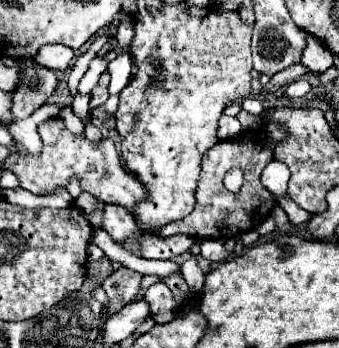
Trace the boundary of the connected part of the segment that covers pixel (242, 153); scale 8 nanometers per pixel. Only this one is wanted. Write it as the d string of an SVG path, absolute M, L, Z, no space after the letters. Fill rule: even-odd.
M262 121L262 127L258 131L248 131L236 139L218 141L202 157L202 173L200 173L198 187L194 193L196 197L194 213L186 215L180 221L172 221L166 227L160 227L158 233L162 237L184 233L196 239L230 239L240 233L256 229L258 223L266 219L268 213L278 205L278 197L274 197L260 183L260 173L274 159L276 143L286 141L286 137L288 137L288 131L282 123ZM232 167L240 167L244 171L244 185L238 193L232 193L224 187L224 177Z

